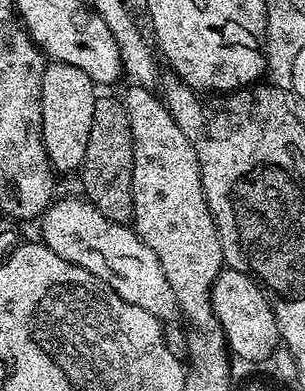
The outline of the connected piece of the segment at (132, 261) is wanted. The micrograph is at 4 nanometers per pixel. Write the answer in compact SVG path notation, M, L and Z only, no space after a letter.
M77 196L77 198L57 197L52 205L44 211L39 219L40 234L39 241L50 248L50 252L58 252L62 260L70 260L70 264L78 264L78 268L86 268L102 284L106 284L126 304L134 304L138 308L146 308L162 324L172 324L178 318L176 308L176 297L174 290L170 288L170 282L166 280L166 272L162 272L162 264L158 264L158 256L146 248L146 244L136 235L135 229L131 225L114 220L106 220L94 204L90 204L87 198Z

